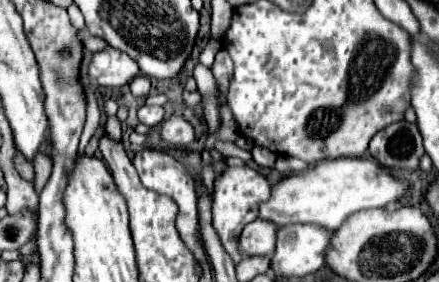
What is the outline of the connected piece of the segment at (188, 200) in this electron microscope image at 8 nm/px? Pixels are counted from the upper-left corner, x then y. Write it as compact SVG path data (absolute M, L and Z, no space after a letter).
M154 149L138 151L136 157L132 159L132 163L134 163L134 167L140 175L140 181L146 189L168 195L178 203L178 207L180 207L178 209L178 231L182 235L182 241L190 247L190 251L194 251L194 255L198 255L198 261L204 261L204 249L198 245L198 235L200 235L198 233L198 209L196 209L198 197L196 197L194 179L190 177L190 173L176 159L172 159L168 153L154 151Z

